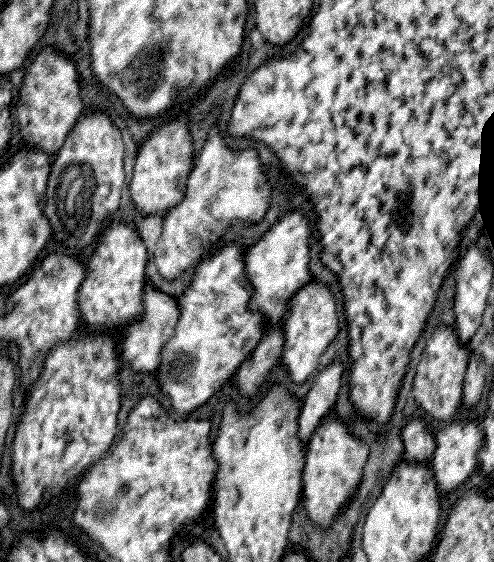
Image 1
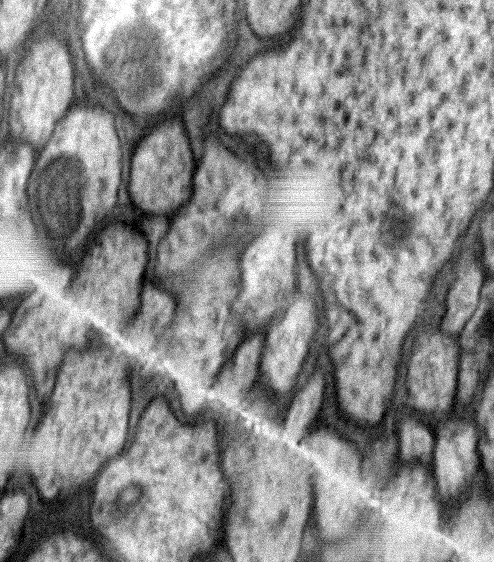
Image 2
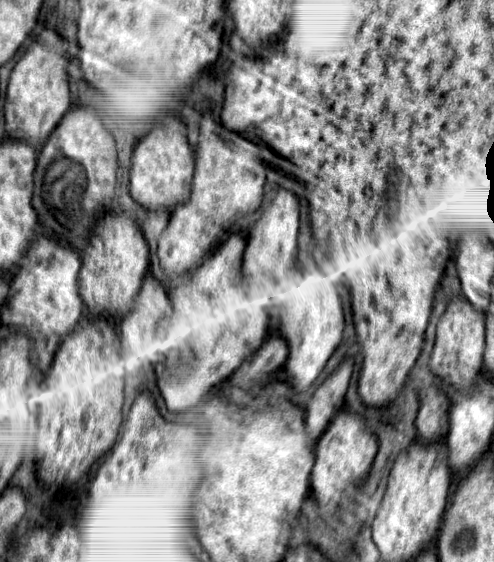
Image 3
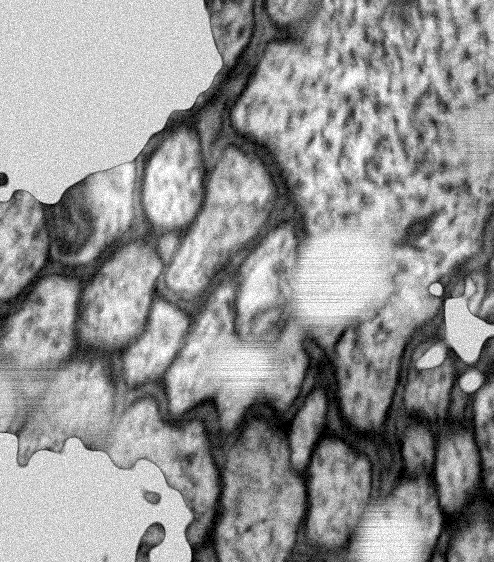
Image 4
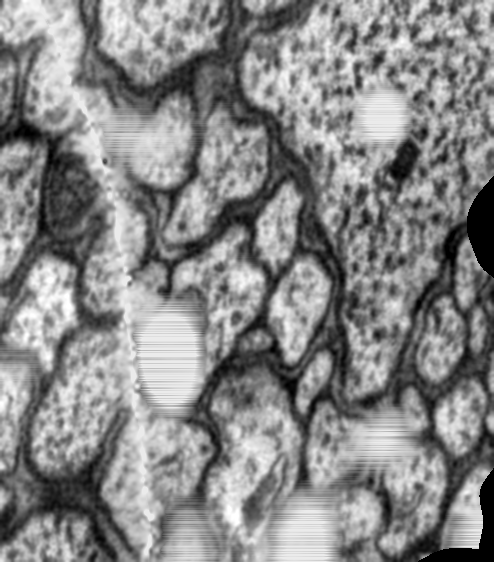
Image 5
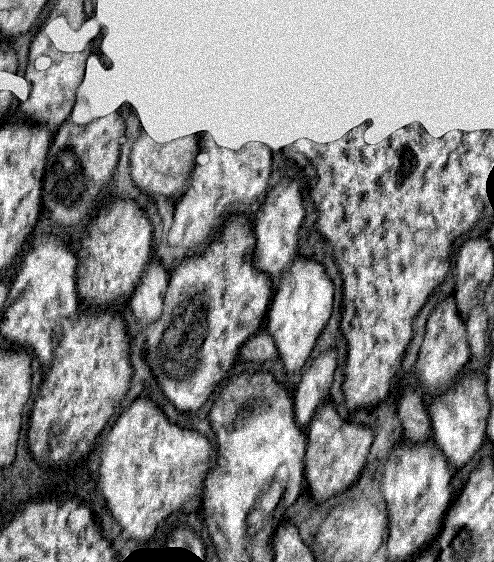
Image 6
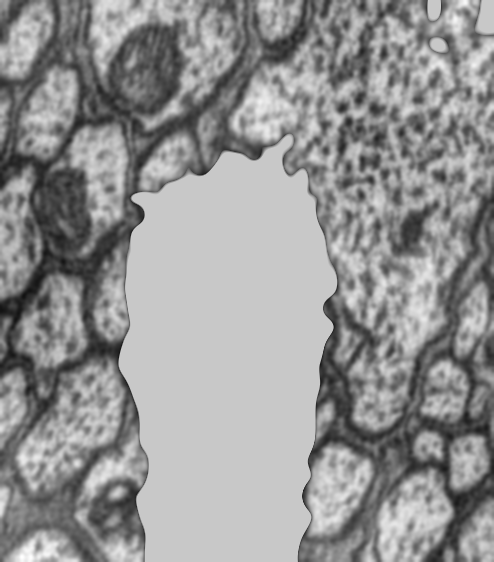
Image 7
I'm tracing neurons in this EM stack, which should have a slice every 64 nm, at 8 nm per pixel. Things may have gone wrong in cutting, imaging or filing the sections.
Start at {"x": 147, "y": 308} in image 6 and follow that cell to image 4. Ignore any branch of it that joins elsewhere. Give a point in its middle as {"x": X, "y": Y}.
{"x": 149, "y": 359}

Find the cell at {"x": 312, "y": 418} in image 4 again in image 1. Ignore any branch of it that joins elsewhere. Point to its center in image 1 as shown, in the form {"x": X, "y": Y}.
{"x": 318, "y": 404}

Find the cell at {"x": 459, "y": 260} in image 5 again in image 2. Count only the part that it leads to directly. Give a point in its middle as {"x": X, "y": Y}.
{"x": 462, "y": 301}

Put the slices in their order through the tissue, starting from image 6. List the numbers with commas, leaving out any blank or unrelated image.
6, 5, 3, 1, 2, 7, 4

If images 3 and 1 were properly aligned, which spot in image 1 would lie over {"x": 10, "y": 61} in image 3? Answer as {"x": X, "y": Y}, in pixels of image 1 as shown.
{"x": 21, "y": 64}

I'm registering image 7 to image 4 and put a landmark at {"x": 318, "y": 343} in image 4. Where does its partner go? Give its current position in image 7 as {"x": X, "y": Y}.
{"x": 332, "y": 361}

